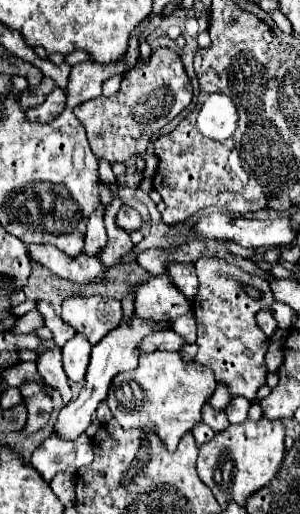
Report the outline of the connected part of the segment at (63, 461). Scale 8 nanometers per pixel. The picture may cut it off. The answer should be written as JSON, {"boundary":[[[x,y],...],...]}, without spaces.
{"boundary":[[[86,433],[76,439],[60,439],[60,435],[50,435],[32,453],[30,463],[46,481],[52,481],[56,473],[76,473],[82,465],[92,463],[92,459],[92,441]]]}

